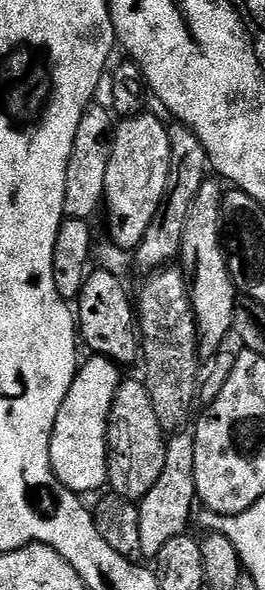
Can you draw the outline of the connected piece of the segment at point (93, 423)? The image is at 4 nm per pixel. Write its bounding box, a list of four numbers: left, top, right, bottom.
[51,355,123,494]

